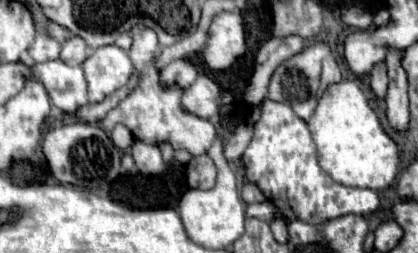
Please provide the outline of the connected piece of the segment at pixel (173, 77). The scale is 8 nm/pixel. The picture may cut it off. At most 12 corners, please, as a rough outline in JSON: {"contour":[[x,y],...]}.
{"contour":[[176,60],[160,72],[164,86],[188,88],[196,80],[194,64]]}

